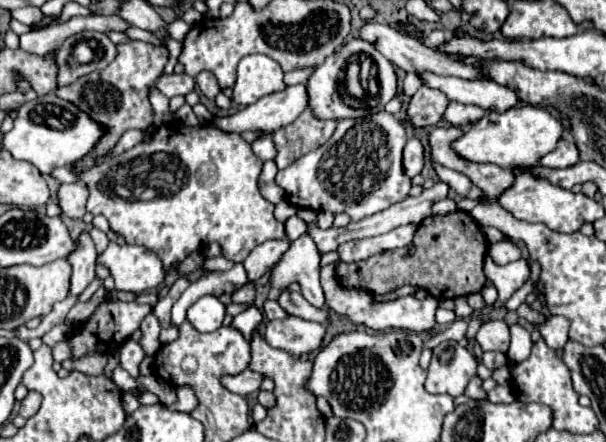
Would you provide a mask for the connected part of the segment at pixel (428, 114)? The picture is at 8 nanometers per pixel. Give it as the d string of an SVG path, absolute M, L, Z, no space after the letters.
M422 86L408 104L408 126L410 128L430 128L442 122L442 114L448 106L448 98L440 90Z

